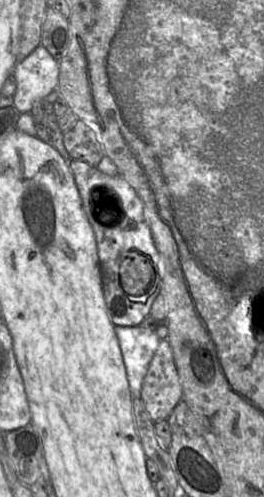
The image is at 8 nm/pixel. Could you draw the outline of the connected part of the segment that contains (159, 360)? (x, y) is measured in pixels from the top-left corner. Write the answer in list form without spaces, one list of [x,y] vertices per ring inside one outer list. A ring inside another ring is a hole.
[[[161,340],[144,378],[140,398],[151,420],[167,420],[182,401],[182,386],[171,346]]]

